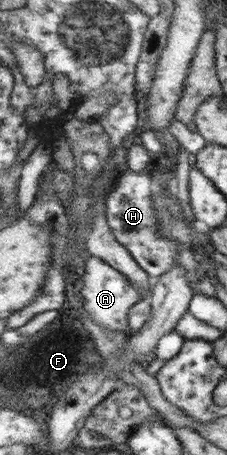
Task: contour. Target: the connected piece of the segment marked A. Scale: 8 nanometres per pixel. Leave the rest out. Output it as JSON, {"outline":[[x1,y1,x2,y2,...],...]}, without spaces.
{"outline":[[91,257,86,262,86,269,83,278,83,288,81,288,81,297,84,304,84,309,88,313,89,319,92,322,97,322,110,331,124,333,128,324,131,307,138,302,146,300,151,295,151,290,148,293,143,293,139,287,135,287,131,283,131,279,119,272,113,266,107,264,103,260,96,257]]}

